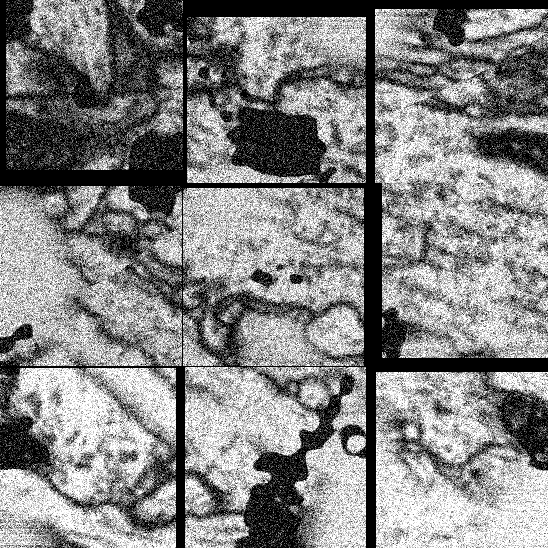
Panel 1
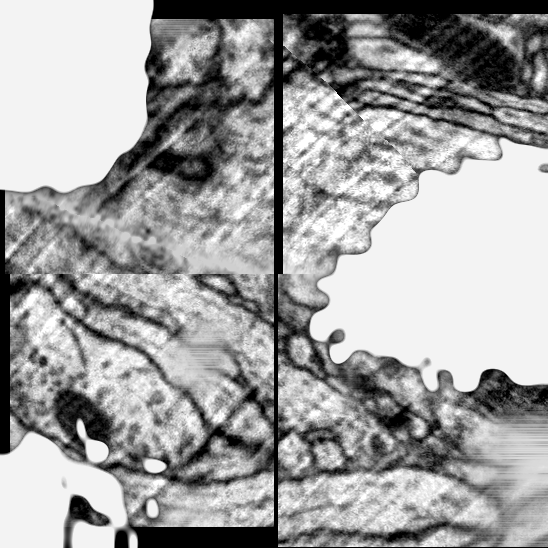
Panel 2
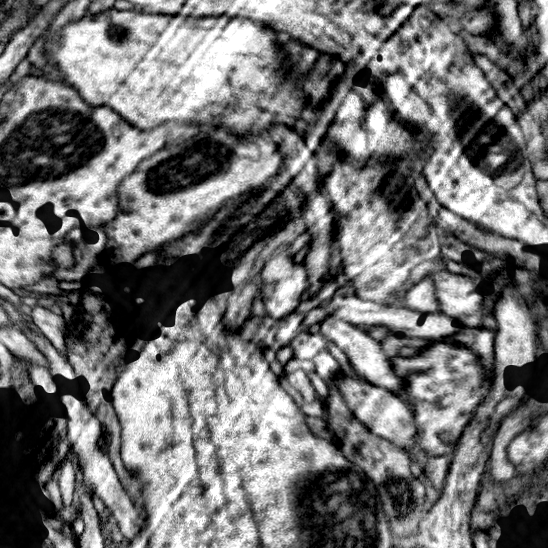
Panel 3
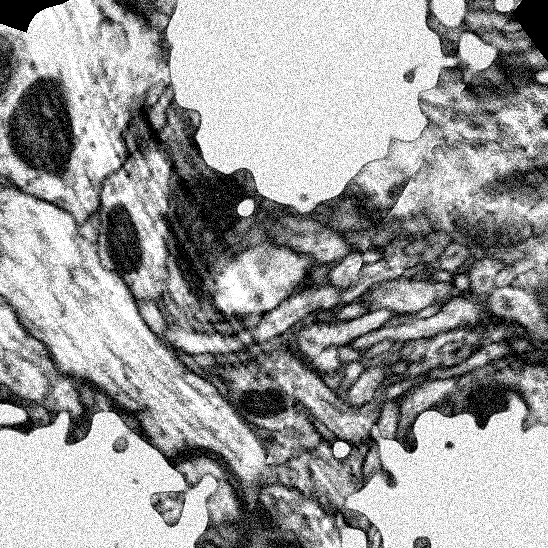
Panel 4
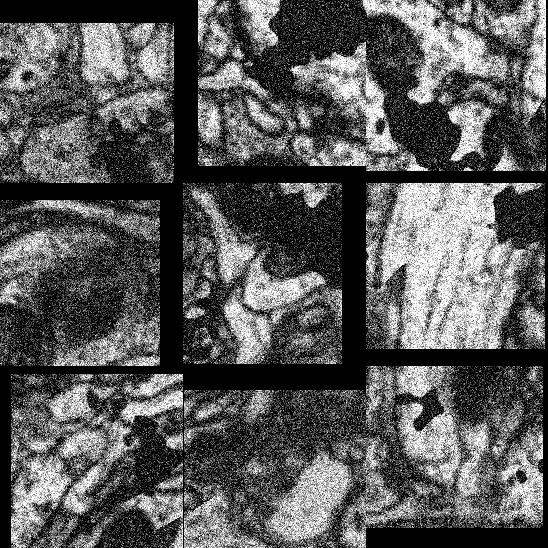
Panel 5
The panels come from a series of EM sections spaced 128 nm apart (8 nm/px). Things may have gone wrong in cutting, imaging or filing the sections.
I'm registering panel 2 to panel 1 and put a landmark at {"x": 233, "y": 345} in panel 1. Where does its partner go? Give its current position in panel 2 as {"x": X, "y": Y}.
{"x": 223, "y": 288}

